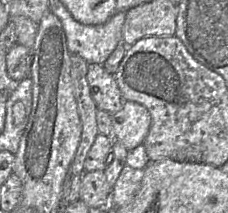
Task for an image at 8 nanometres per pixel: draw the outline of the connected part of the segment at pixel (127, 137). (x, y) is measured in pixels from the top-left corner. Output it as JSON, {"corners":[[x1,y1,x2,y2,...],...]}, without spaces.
{"corners":[[125,101,123,108,112,115,113,140,121,142,129,151,143,144,151,125,151,115,145,106]]}

